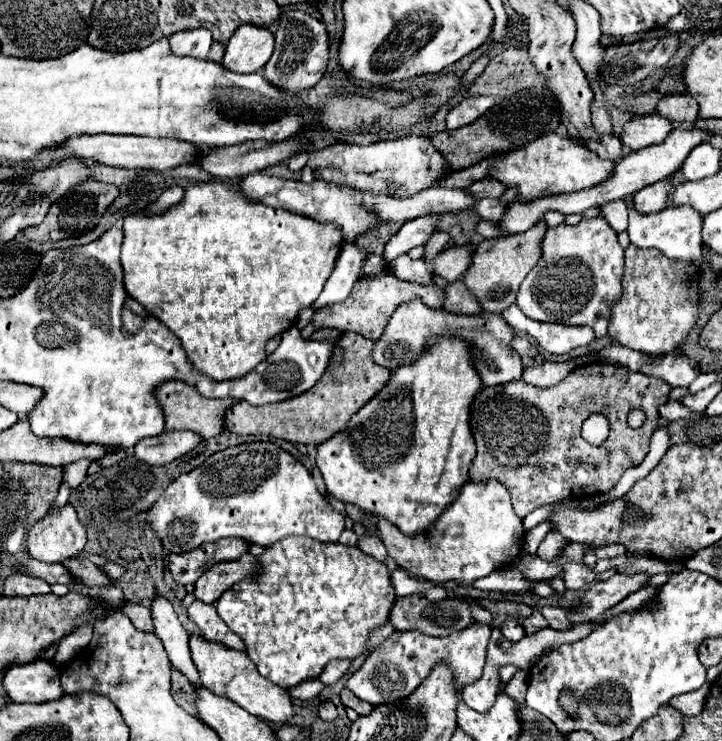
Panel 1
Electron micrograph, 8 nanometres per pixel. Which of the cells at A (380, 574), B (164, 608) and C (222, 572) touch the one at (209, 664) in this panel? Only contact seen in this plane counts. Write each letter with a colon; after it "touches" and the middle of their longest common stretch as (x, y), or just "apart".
A: touches (261, 675)
B: touches (193, 662)
C: apart

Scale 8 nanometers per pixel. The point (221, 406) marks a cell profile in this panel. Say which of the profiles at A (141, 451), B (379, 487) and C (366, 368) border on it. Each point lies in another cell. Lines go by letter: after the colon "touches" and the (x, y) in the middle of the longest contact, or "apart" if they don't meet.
A: touches (185, 430)
B: apart
C: touches (225, 415)

